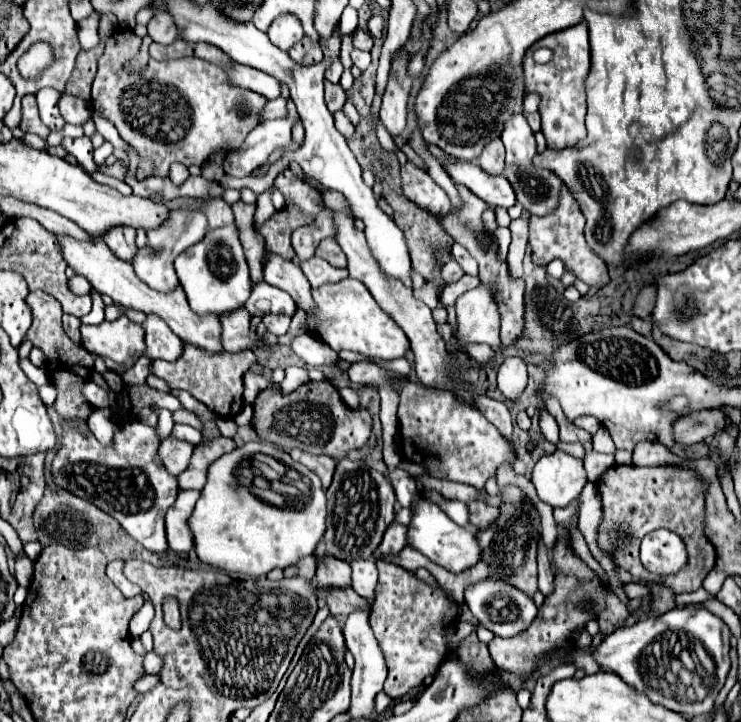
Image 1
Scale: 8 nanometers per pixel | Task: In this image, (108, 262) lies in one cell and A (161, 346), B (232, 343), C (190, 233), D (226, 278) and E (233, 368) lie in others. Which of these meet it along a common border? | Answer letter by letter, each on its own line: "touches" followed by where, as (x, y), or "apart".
A: touches (168, 327)
B: touches (220, 334)
C: touches (150, 286)
D: touches (191, 307)
E: touches (203, 349)

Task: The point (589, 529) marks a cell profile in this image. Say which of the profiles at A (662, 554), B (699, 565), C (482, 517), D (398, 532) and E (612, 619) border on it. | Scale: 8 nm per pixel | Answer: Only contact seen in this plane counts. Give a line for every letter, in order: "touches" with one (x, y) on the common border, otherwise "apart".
A: apart
B: touches (599, 527)
C: apart
D: apart
E: touches (618, 596)

